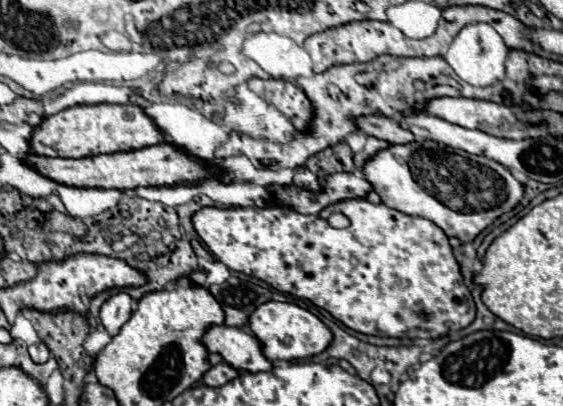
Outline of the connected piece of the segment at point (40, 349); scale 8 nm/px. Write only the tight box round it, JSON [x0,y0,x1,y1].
[29,342,49,362]

